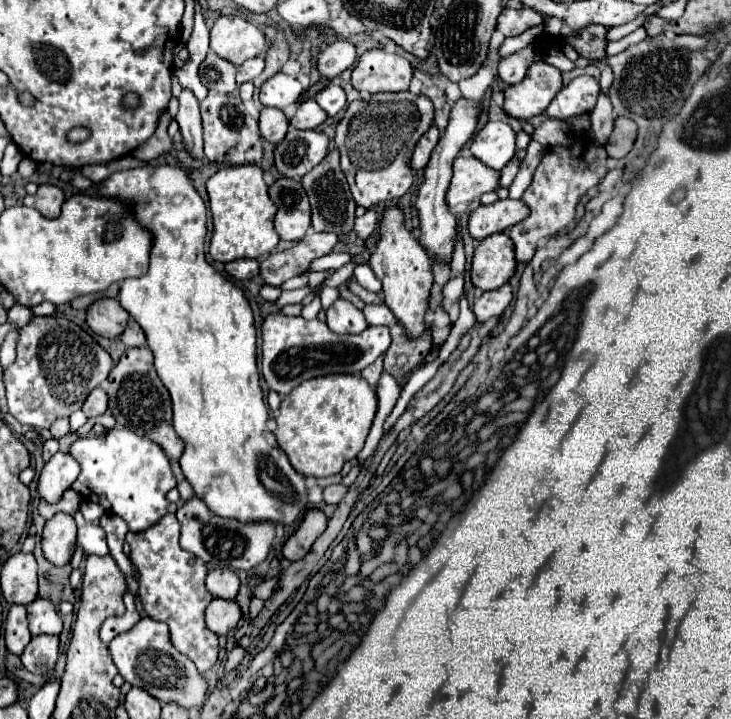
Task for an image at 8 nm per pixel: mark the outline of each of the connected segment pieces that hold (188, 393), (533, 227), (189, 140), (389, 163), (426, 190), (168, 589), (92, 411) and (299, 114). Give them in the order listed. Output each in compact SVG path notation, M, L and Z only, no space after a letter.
M164 164L156 168L128 168L102 180L98 184L98 196L114 198L124 204L136 216L136 222L152 234L150 268L144 276L126 278L120 284L120 304L142 326L146 344L154 354L156 372L170 392L174 430L186 444L180 458L180 468L186 480L192 484L196 496L218 516L236 518L240 522L272 520L292 524L308 508L304 476L292 468L284 450L278 446L276 436L266 427L268 407L256 368L256 328L252 308L244 292L206 262L206 208L192 186L192 180L180 166Z
M574 136L574 142L570 146L552 146L544 152L522 198L522 202L530 208L530 216L508 230L508 236L514 240L516 246L518 262L528 262L538 248L538 240L562 232L574 220L576 204L580 202L580 198L592 186L598 186L608 172L606 158L606 150L602 146L594 146L584 136Z
M182 90L182 94L178 96L180 100L180 110L178 110L178 124L180 124L180 132L184 136L184 144L188 148L188 152L194 158L204 158L204 150L202 150L202 120L200 120L200 102L196 100L196 96L190 90Z
M388 92L372 94L370 102L354 100L348 104L336 126L336 148L340 150L340 166L350 184L350 192L358 206L372 208L380 202L400 198L412 186L410 156L420 136L432 126L434 106L424 94Z
M460 98L452 112L450 112L450 120L446 130L442 132L430 162L424 168L424 182L418 190L416 196L416 208L418 208L418 218L420 218L420 238L418 242L426 248L426 252L436 258L438 262L450 264L452 260L452 252L454 252L454 244L458 240L458 222L454 218L454 214L450 212L448 204L446 204L446 190L450 186L450 178L452 178L452 162L458 156L458 152L462 150L462 146L474 136L476 124L478 124L478 116L482 112L482 104L476 100L468 100L468 98Z
M164 514L156 526L150 526L140 534L128 532L126 542L132 548L130 560L140 570L140 600L144 610L152 620L168 624L172 644L192 658L196 668L204 674L218 660L218 636L204 624L204 610L214 596L204 586L208 568L200 558L180 548L178 536L180 524L176 522L176 514Z
M94 388L90 392L90 396L86 398L84 406L82 406L82 412L90 418L90 416L100 416L106 412L106 406L108 406L108 396L104 392L104 388Z
M308 98L304 102L300 102L294 118L290 120L290 126L300 128L300 130L312 130L324 124L324 120L328 118L328 114L316 104L314 98Z

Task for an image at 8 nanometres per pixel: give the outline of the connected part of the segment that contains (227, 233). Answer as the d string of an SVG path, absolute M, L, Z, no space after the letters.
M256 164L226 166L212 174L206 182L210 210L214 220L214 234L210 240L210 256L216 262L232 262L238 258L264 258L276 244L278 234L274 230L276 206L268 196L268 186L264 182L264 172Z

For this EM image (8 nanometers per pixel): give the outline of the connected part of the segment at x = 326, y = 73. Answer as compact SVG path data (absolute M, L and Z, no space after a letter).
M330 42L318 56L316 68L322 78L332 80L356 62L356 48L352 42Z

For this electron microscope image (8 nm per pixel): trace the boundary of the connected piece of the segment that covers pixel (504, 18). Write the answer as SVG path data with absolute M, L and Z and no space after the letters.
M506 8L500 16L498 16L498 30L504 34L504 36L518 36L522 34L526 28L530 26L536 26L544 22L544 18L534 12L532 8L522 8L522 10L510 10Z

